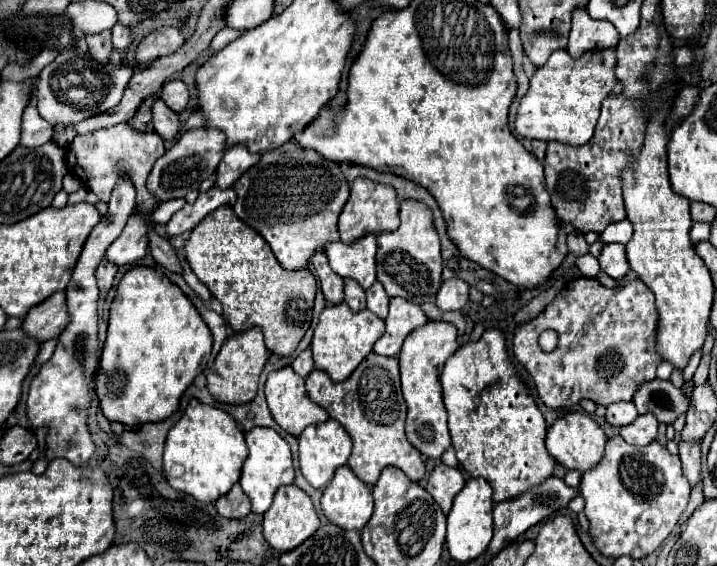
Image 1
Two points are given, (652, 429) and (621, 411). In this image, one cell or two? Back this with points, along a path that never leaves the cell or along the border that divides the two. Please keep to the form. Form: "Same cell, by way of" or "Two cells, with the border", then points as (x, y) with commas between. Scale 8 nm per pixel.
Two cells, with the border (618, 428), (634, 422), (634, 420), (636, 420), (636, 418), (639, 415)

